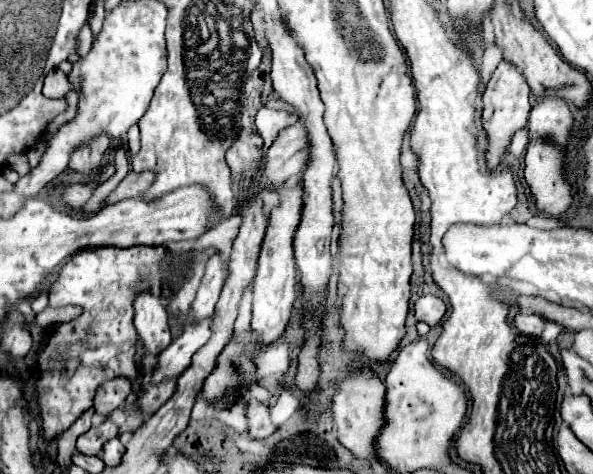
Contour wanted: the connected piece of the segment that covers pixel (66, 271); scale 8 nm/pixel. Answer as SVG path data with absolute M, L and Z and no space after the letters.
M140 245L140 247L128 247L128 249L86 247L84 251L78 251L76 255L72 255L72 259L68 259L60 269L58 279L52 283L52 289L50 289L50 305L52 307L76 305L82 309L82 315L68 323L56 323L48 327L48 341L44 343L38 355L38 379L36 379L34 393L38 397L42 435L46 441L58 437L88 407L92 407L92 399L98 385L114 377L128 377L130 381L138 379L138 367L134 357L138 339L132 327L132 319L134 319L132 303L140 291L148 291L156 297L162 297L162 289L168 283L164 275L168 255L174 255L174 253L164 245Z

